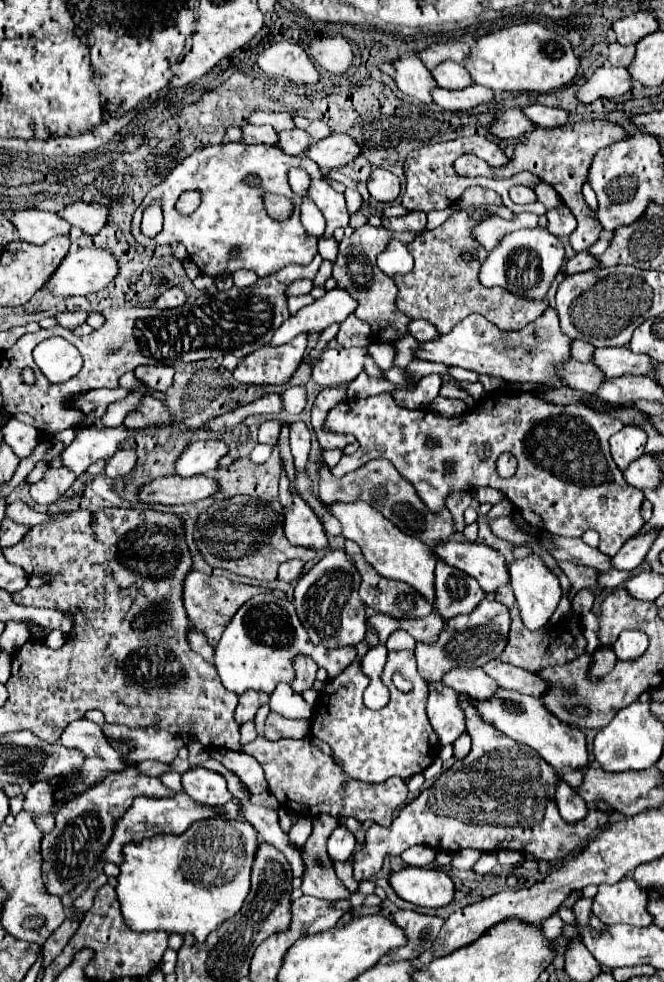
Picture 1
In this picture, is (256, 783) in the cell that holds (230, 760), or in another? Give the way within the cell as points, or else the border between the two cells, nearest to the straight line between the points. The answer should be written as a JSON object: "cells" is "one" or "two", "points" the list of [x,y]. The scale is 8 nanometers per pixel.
{"cells":"one","points":[[241,771]]}

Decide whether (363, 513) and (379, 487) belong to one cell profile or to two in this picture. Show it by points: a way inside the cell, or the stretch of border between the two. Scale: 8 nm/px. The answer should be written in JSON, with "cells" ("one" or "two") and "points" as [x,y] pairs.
{"cells":"two","points":[[327,505],[337,501],[345,503],[359,501],[370,503],[388,518],[390,522],[398,525],[400,530],[420,538],[423,543],[433,547]]}

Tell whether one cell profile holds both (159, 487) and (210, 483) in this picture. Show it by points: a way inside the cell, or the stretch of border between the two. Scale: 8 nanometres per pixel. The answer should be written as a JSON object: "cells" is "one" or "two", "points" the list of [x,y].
{"cells":"one","points":[[184,488]]}

